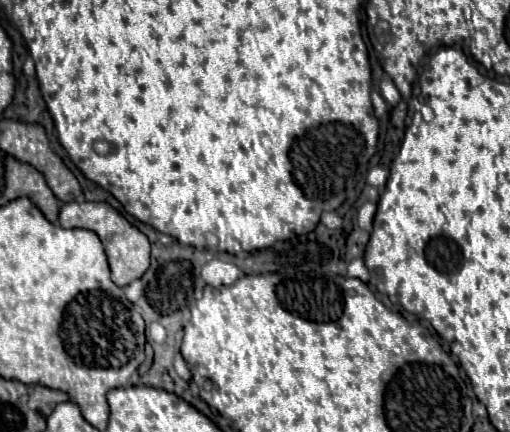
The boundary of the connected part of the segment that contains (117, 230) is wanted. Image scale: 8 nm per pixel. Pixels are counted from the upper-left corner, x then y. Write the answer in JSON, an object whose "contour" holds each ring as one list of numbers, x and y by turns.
{"contour":[[70,202,60,210,60,224,64,228,86,228,100,236,106,246,108,264,112,270,112,282,118,286,128,286,132,280,140,278,150,266,150,242,148,238,132,226,118,210,106,202]]}

